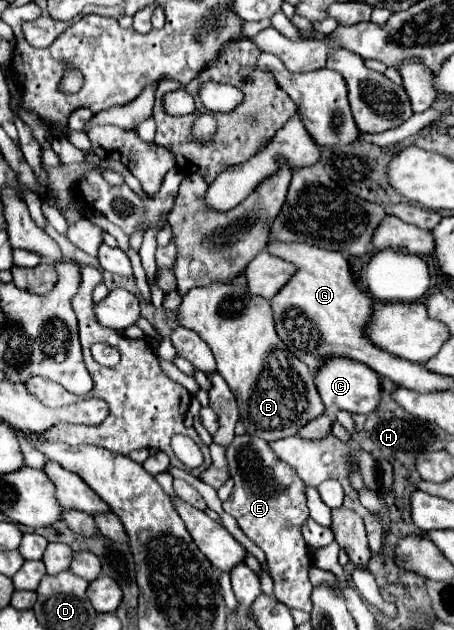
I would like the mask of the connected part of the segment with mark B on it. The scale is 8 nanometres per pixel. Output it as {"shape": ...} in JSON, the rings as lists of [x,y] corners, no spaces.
{"shape":[[[244,275],[234,279],[232,285],[216,281],[210,287],[190,289],[178,307],[176,321],[196,331],[212,349],[216,371],[236,397],[240,421],[248,435],[256,435],[268,443],[284,439],[296,435],[302,425],[324,413],[314,377],[280,341],[268,299],[252,295]]]}

